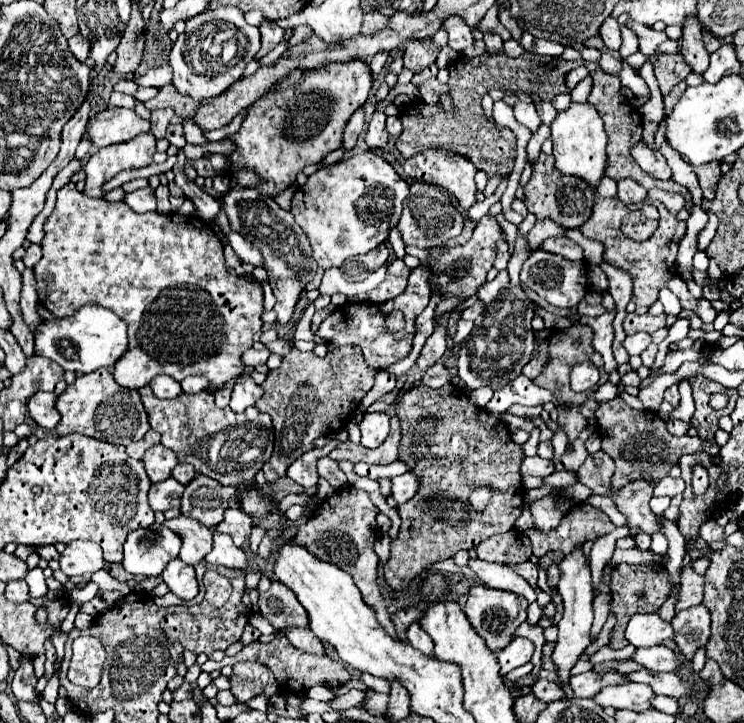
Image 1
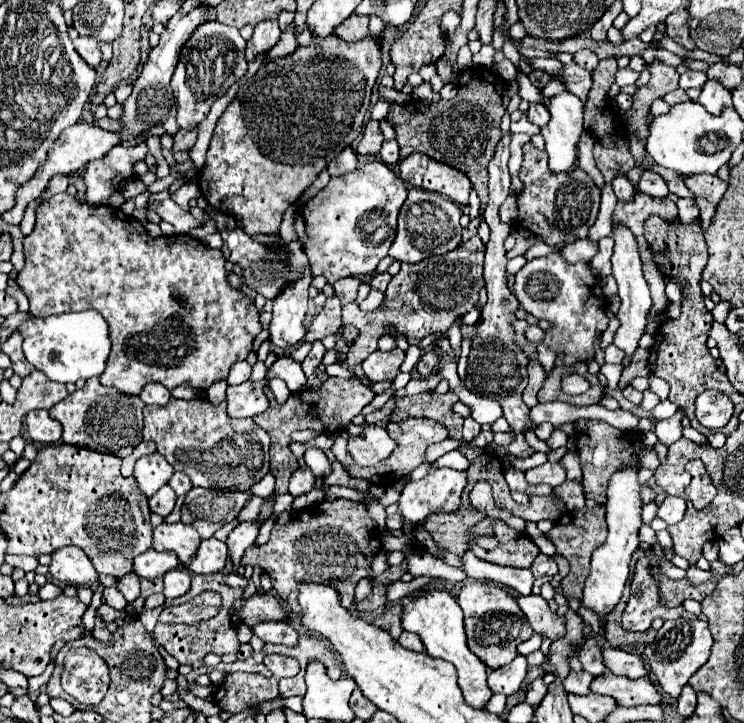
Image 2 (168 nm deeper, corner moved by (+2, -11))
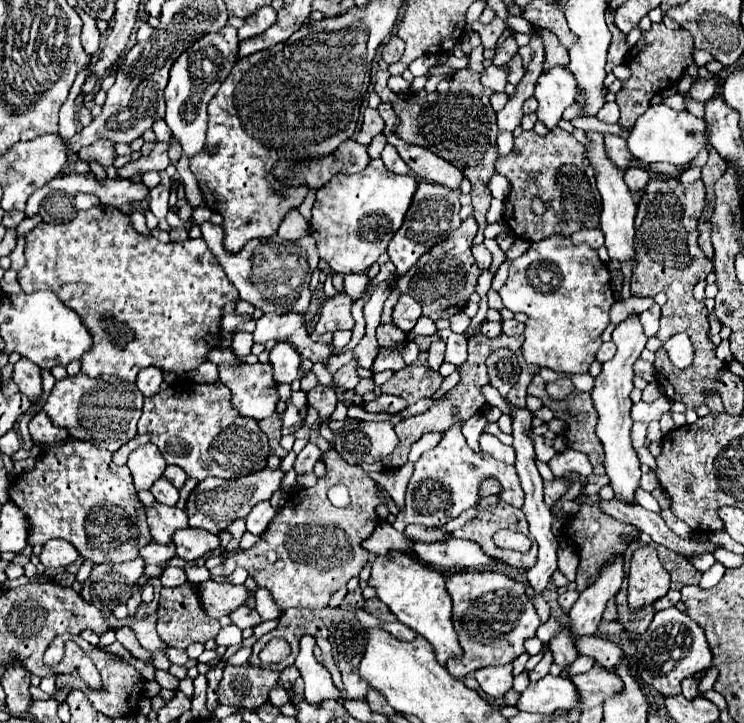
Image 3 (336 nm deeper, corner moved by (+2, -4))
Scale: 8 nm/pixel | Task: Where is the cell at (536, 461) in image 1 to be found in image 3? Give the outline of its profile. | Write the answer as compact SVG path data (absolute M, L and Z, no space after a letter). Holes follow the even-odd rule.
M564 449L562 453L558 453L548 465L556 477L564 477L572 471L586 475L586 477L592 475L592 463L590 463L588 455L584 455L580 451L572 451L572 449Z

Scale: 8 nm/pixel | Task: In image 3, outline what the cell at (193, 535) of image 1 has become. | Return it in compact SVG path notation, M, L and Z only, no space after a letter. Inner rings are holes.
M154 503L150 507L144 509L146 513L146 521L152 533L152 539L156 543L172 543L172 533L176 529L184 529L188 527L188 517L186 511L178 509L178 507L168 507L162 503Z

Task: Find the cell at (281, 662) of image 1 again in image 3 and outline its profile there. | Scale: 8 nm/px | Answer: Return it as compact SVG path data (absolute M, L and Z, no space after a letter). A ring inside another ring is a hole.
M286 609L282 615L280 615L280 625L278 629L270 631L268 635L264 635L262 639L256 641L256 645L252 647L252 655L250 655L250 663L252 665L264 665L260 659L258 659L258 653L268 645L270 639L286 639L290 643L290 655L276 663L276 665L266 665L266 669L272 669L272 671L282 671L286 665L292 665L294 663L294 657L298 653L298 639L302 635L314 635L314 637L326 637L330 639L330 631L326 629L326 625L322 623L322 619L310 611L310 609Z

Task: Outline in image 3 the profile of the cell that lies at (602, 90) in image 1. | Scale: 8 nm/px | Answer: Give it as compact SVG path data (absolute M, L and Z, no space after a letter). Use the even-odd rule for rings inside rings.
M608 11L608 27L612 31L612 43L610 43L610 49L608 49L608 63L606 63L606 71L612 71L616 65L622 65L624 63L624 57L626 53L630 51L628 43L626 43L626 35L620 33L620 29L614 25L614 19L612 19L612 13Z

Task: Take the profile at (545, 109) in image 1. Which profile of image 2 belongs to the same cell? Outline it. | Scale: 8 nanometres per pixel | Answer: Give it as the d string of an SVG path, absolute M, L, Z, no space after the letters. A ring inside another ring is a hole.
M532 102L530 108L528 108L528 120L530 120L532 124L536 124L536 126L542 128L544 122L550 120L550 112L548 112L548 108L546 108L544 104L540 104L540 102Z

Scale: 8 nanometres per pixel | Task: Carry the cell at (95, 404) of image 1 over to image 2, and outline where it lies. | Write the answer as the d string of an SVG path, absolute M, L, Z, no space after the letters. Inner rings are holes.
M94 376L86 380L82 390L68 394L60 404L56 404L50 410L50 416L64 426L62 440L66 444L126 458L142 442L142 408L144 402L138 396L128 396L116 392L116 388L102 386L100 378Z

